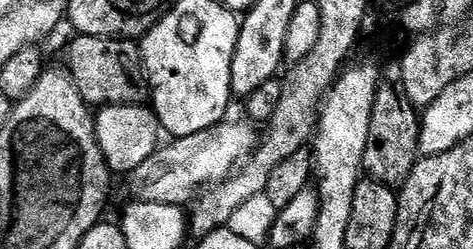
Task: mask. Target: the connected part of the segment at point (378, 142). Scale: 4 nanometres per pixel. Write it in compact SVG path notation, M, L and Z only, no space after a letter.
M392 91L386 92L385 95L383 92L374 101L370 117L370 137L366 141L363 166L367 178L375 179L377 183L385 183L387 187L393 189L403 188L421 158L421 116L407 97L397 95Z

